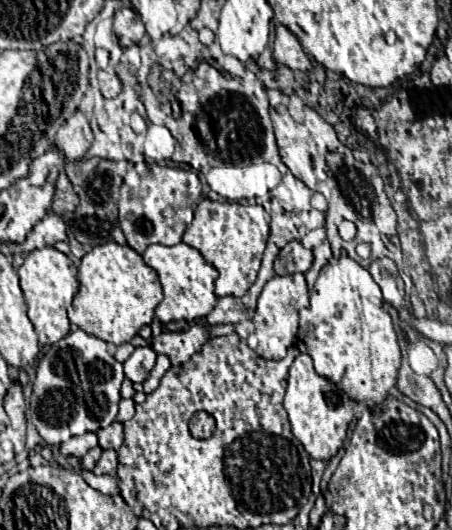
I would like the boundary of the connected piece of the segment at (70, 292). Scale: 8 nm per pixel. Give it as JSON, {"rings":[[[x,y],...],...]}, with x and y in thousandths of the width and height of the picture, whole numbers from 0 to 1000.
{"rings":[[[115,464],[66,475],[58,483],[53,498],[40,506],[44,540],[49,540],[49,551],[53,551],[58,574],[62,574],[62,600],[75,611],[75,623],[80,623],[93,653],[128,645],[155,623],[148,581],[159,574],[175,545],[168,517],[173,517],[168,498],[146,479],[128,475]]]}

